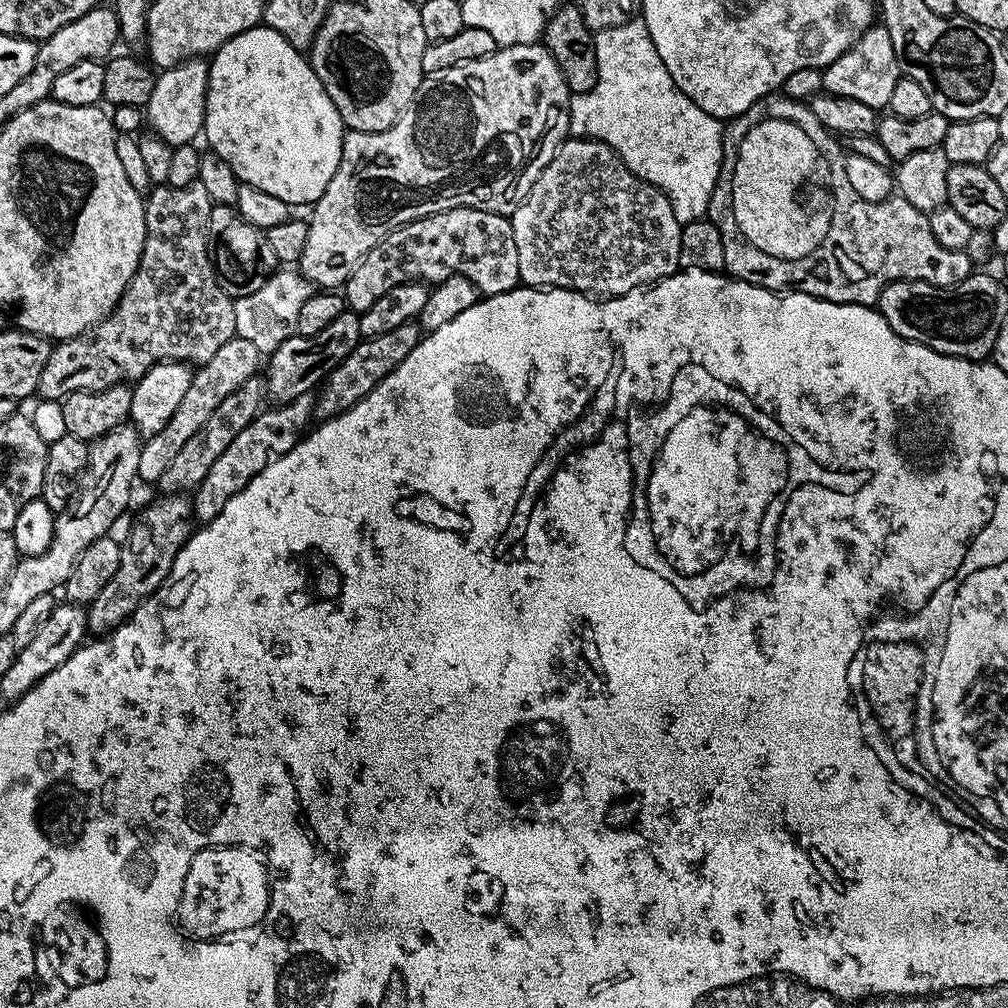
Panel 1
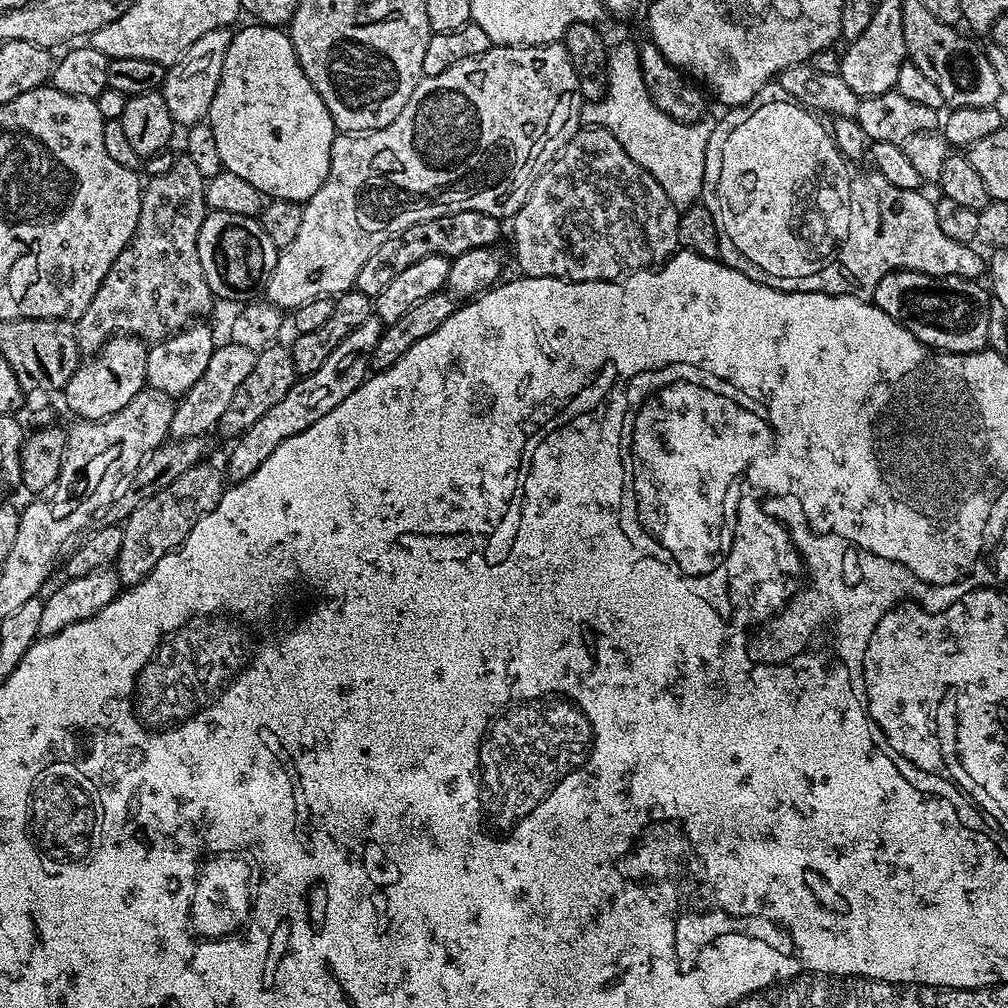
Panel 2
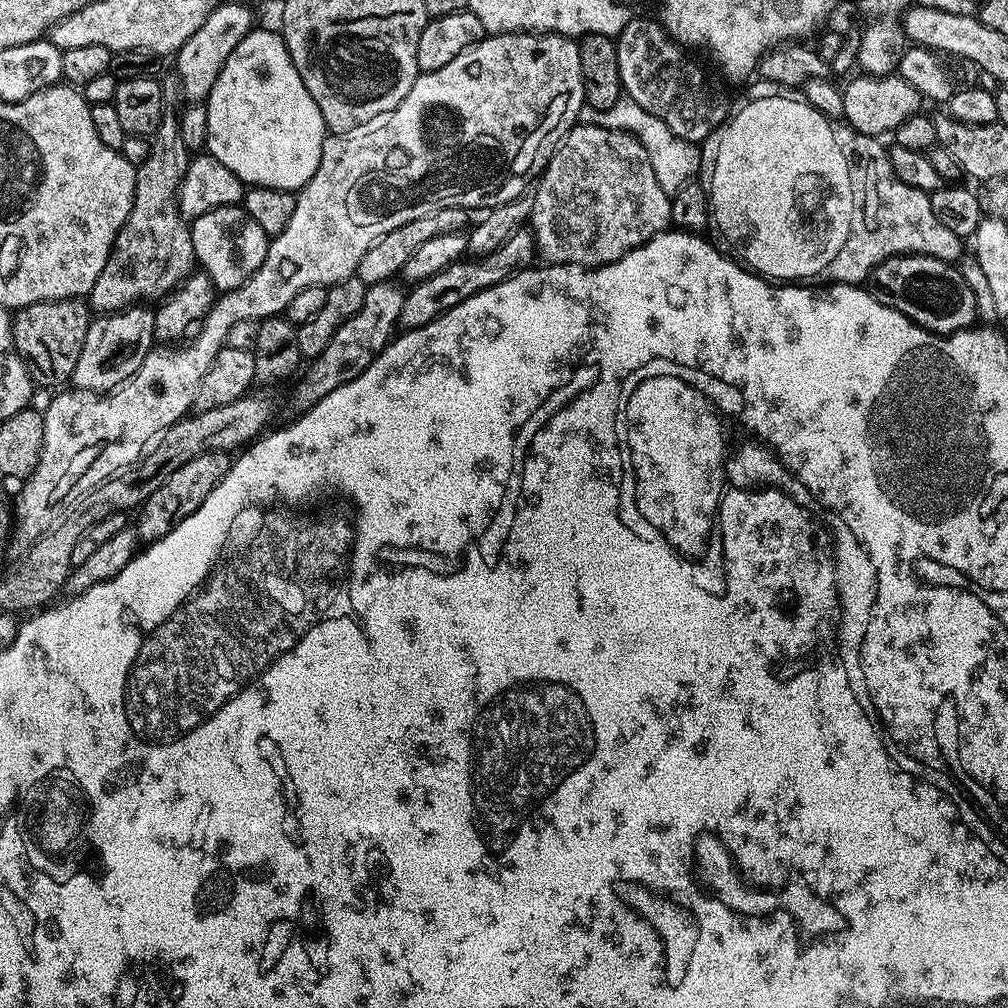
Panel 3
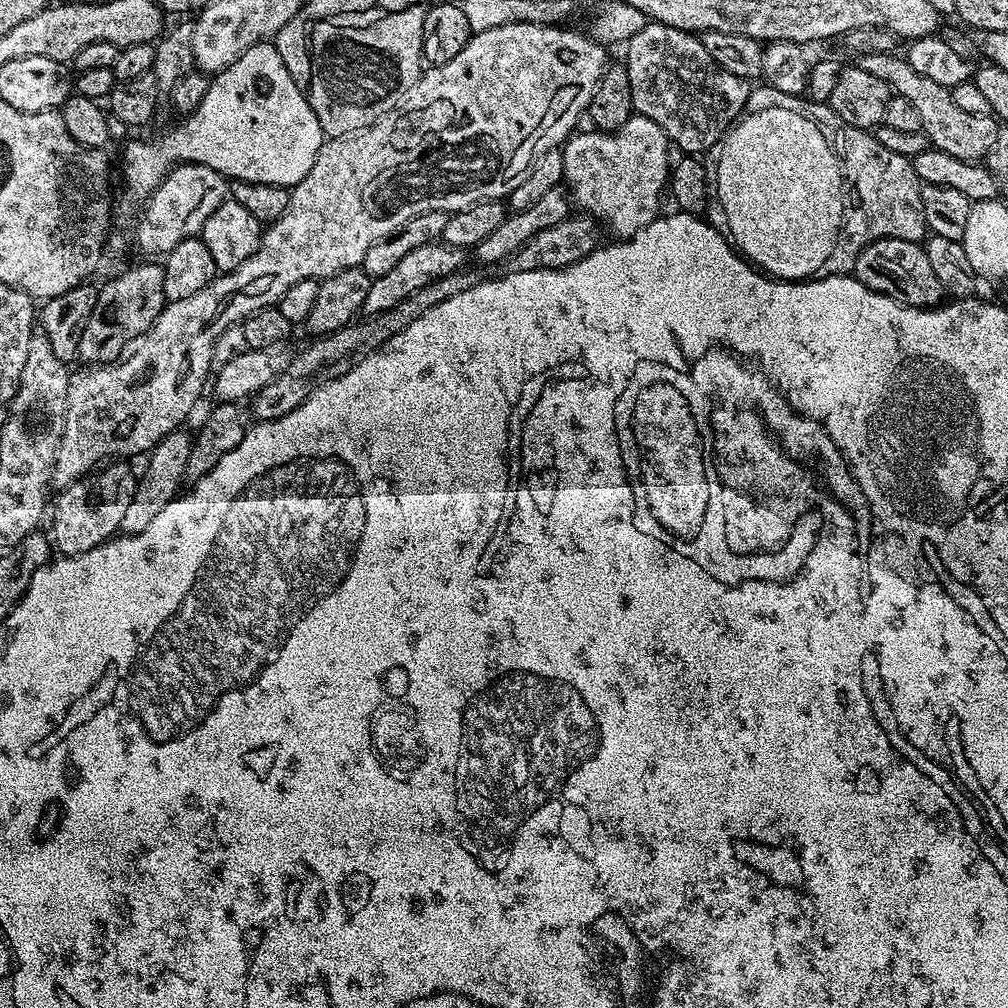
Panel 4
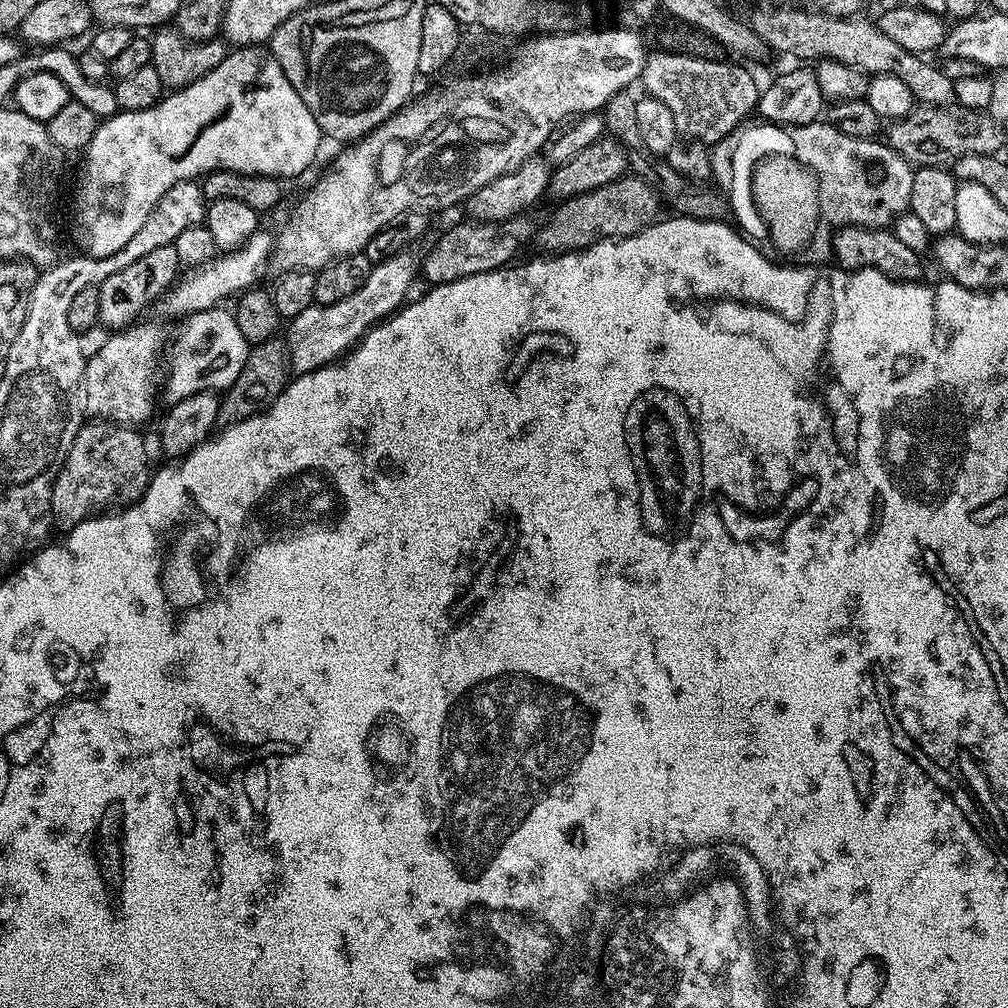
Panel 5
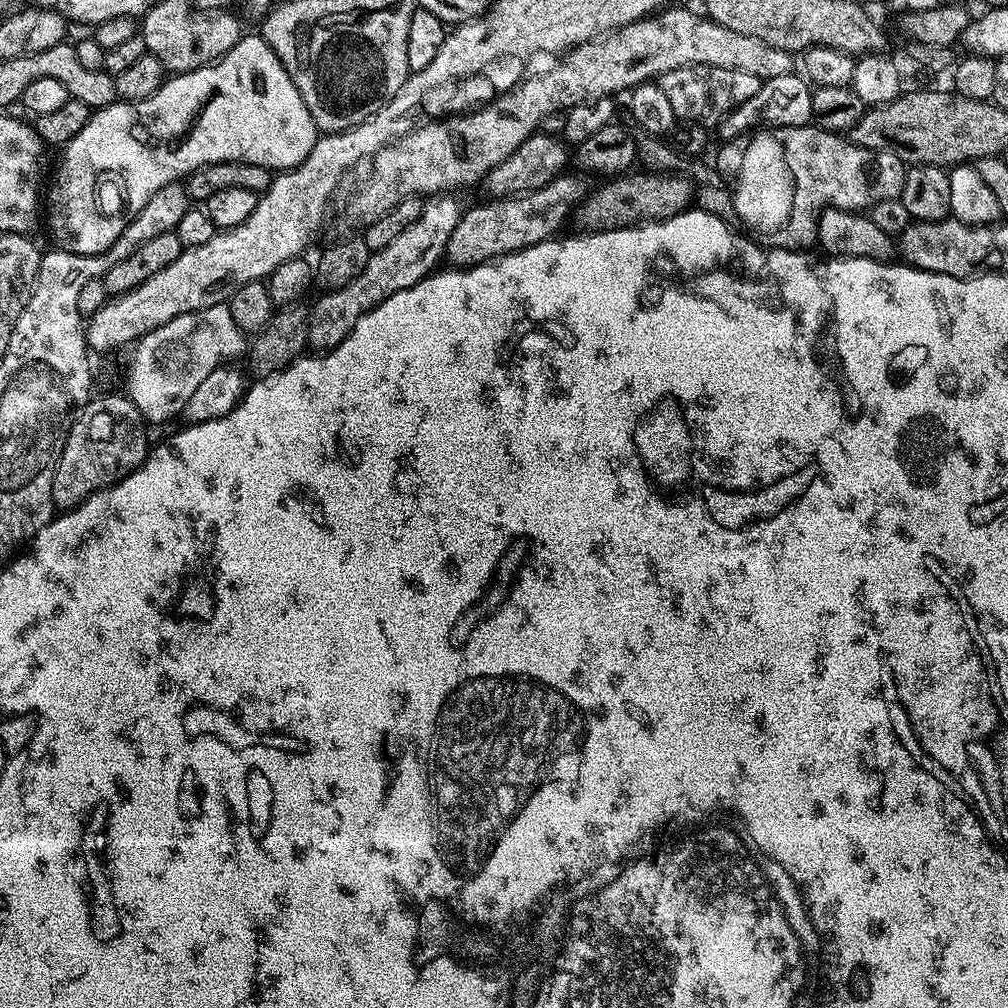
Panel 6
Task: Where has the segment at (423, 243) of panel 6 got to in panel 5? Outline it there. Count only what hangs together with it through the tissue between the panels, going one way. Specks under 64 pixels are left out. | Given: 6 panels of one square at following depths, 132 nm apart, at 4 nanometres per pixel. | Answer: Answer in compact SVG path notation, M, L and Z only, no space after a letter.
M408 254L386 258L380 264L372 265L370 278L342 302L330 302L302 310L288 325L286 351L288 367L293 373L303 374L339 361L357 342L364 339L364 333L381 320L392 315L409 299L412 279L418 276L418 268L412 265Z

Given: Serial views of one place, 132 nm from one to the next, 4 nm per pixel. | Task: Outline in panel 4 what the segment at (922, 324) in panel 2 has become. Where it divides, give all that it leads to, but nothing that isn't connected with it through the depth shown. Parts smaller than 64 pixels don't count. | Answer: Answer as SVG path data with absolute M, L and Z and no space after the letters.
M882 238L866 245L856 256L854 279L870 290L881 292L909 308L937 309L945 303L946 291L930 266L925 249L917 241L902 238Z

